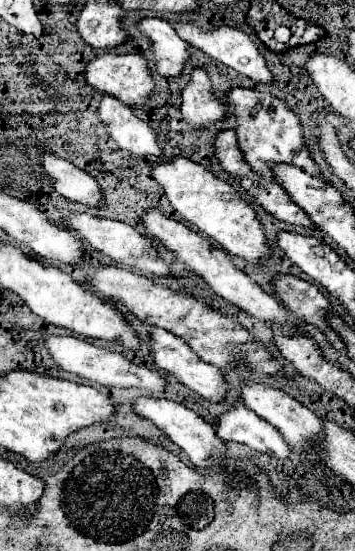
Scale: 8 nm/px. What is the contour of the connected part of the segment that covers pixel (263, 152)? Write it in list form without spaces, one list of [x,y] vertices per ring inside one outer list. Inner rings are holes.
[[[231,88],[227,90],[227,100],[229,106],[235,110],[235,134],[237,134],[237,144],[247,160],[247,164],[261,176],[273,178],[271,164],[275,162],[285,162],[299,166],[301,170],[319,176],[317,164],[311,160],[305,144],[303,144],[303,132],[299,126],[297,116],[285,106],[283,100],[275,98],[273,94],[267,92],[257,92],[251,88]]]

